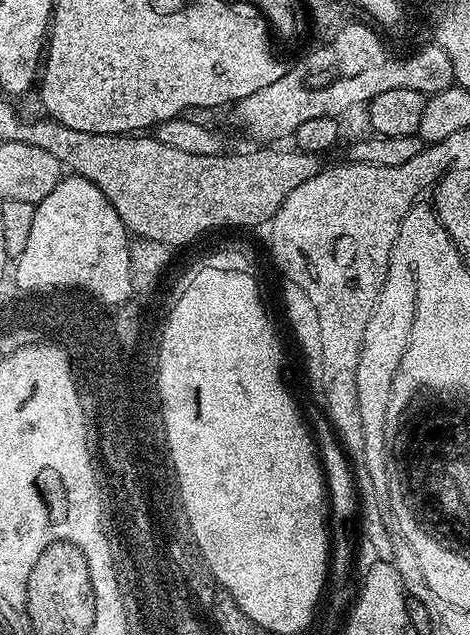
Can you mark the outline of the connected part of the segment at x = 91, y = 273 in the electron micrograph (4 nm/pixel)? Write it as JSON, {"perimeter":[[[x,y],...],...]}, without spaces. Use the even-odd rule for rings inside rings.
{"perimeter":[[[75,174],[65,175],[42,198],[42,202],[36,205],[34,210],[34,223],[30,229],[30,239],[26,241],[26,250],[22,250],[18,263],[20,271],[17,272],[20,289],[50,288],[53,285],[79,284],[91,288],[93,292],[103,296],[105,300],[118,300],[124,296],[124,292],[132,293],[128,284],[132,281],[132,274],[122,274],[122,262],[126,260],[126,249],[118,248],[120,244],[110,244],[110,240],[104,240],[104,236],[125,236],[128,229],[124,227],[122,218],[110,206],[106,194],[94,186],[86,178]]]}

